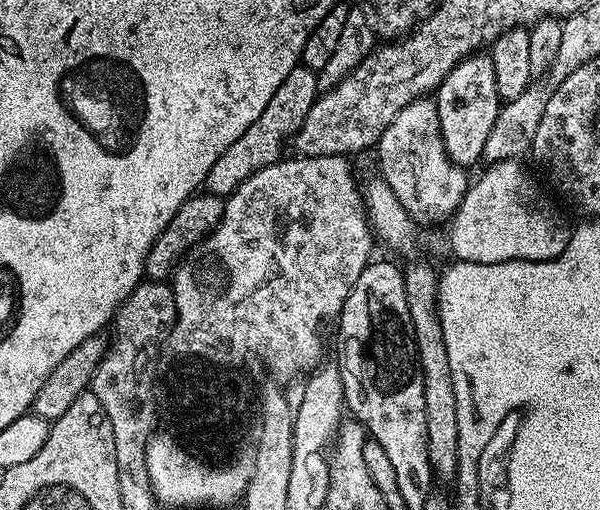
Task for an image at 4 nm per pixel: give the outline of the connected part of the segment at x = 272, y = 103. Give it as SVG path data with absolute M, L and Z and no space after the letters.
M302 64L286 71L283 76L283 83L273 92L273 96L267 99L261 113L255 115L253 124L245 128L245 132L209 168L209 176L205 183L205 190L208 194L226 196L233 193L245 179L253 176L261 168L280 161L284 157L283 145L294 139L295 133L305 124L305 116L309 116L309 108L313 108L316 98L319 97L319 79L316 71L310 70Z

